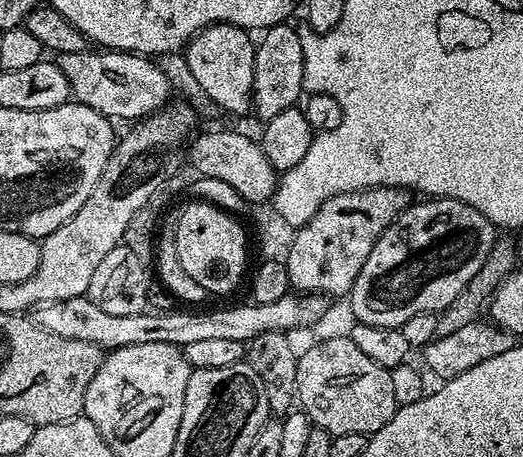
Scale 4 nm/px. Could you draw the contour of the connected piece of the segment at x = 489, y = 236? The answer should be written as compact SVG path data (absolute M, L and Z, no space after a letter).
M428 197L419 201L402 210L397 220L393 220L393 224L381 232L377 244L373 244L373 252L369 252L369 260L365 260L349 295L355 322L381 328L401 328L405 320L417 316L417 312L442 312L456 300L490 256L497 239L497 230L484 214L477 212L477 208L452 198Z

